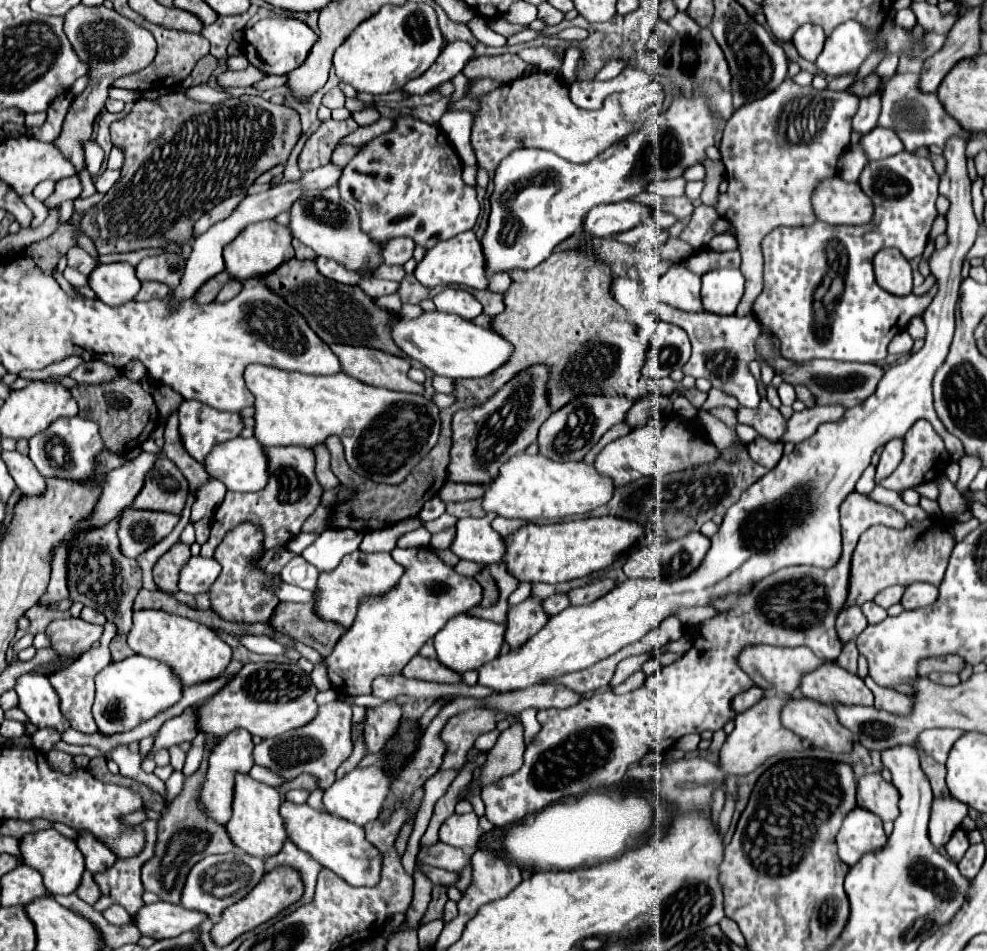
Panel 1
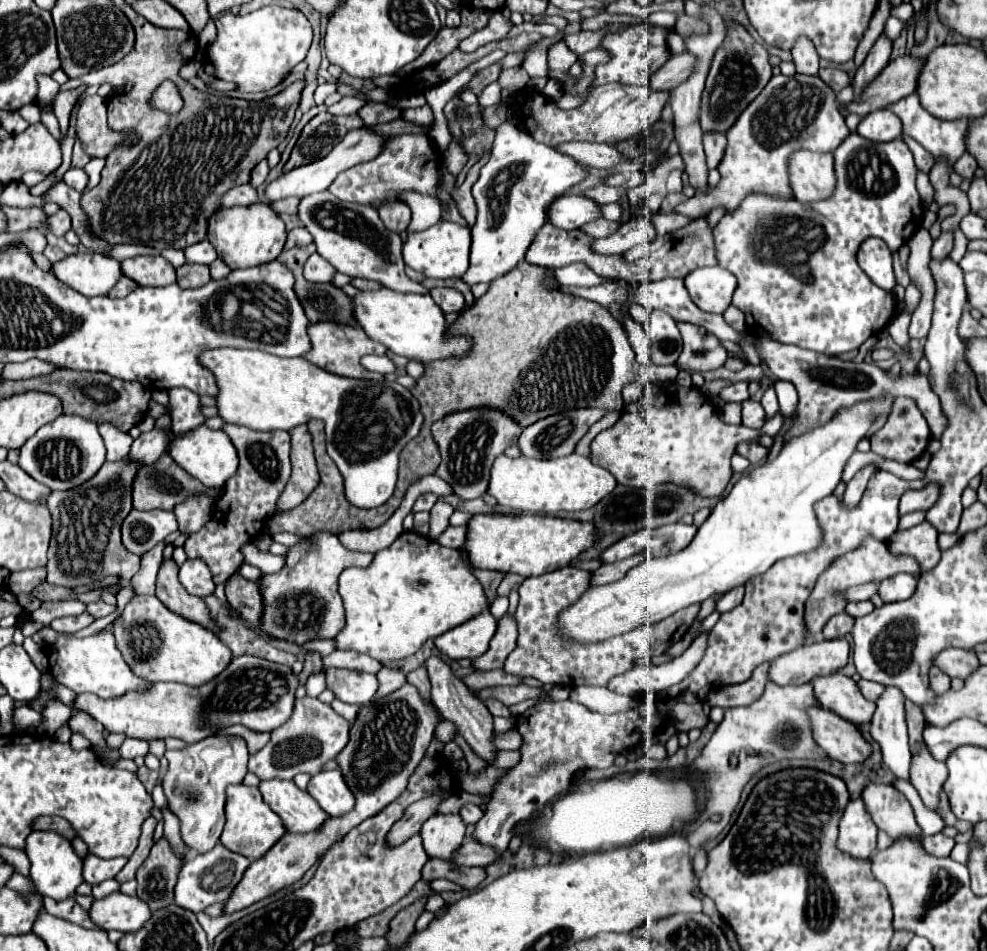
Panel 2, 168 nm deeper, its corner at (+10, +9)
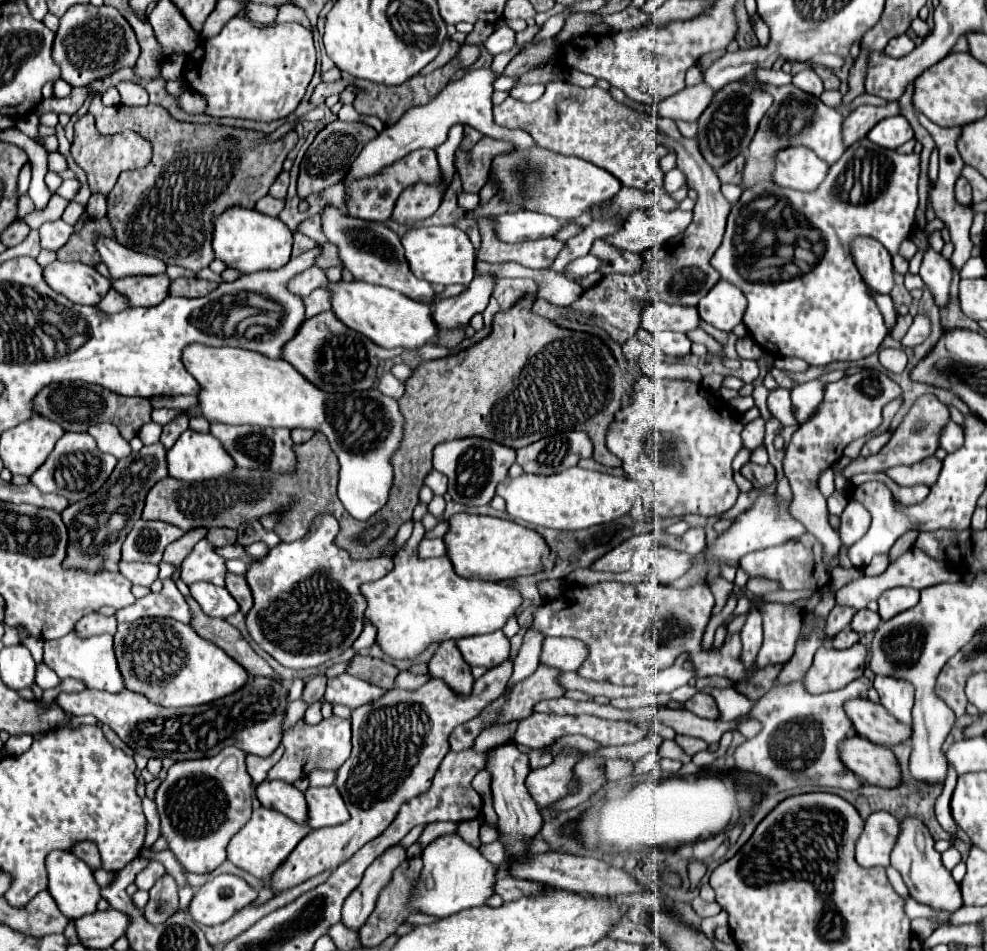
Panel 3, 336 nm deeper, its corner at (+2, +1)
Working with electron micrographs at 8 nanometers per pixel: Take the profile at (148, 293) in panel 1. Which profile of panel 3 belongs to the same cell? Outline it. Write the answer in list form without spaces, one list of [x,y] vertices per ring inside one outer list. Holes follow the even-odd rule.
[[[110,289],[102,299],[100,303],[96,305],[100,311],[104,313],[118,313],[122,309],[126,309],[126,299],[122,299],[122,295],[118,295],[118,291]]]

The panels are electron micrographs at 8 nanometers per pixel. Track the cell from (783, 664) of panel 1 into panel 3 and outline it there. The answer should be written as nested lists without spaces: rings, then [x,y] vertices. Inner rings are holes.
[[[856,643],[854,647],[850,649],[834,649],[834,647],[820,647],[814,655],[814,663],[812,667],[808,669],[806,677],[804,677],[804,685],[810,693],[824,693],[824,691],[834,691],[834,689],[842,689],[846,687],[850,681],[858,679],[864,675],[864,669],[866,669],[866,663],[868,663],[868,649],[862,645],[862,643]]]

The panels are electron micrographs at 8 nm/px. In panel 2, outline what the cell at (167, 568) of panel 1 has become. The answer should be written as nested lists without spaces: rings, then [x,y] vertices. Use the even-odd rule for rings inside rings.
[[[164,559],[158,571],[158,579],[156,579],[156,597],[174,613],[216,631],[208,609],[204,605],[204,601],[200,597],[188,595],[186,589],[182,587],[182,583],[178,581],[178,565],[174,559]]]

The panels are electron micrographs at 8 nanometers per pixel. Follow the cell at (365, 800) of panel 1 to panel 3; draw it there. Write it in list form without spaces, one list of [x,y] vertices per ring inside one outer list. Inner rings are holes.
[[[334,785],[308,787],[304,797],[306,797],[306,805],[308,805],[306,825],[310,829],[340,825],[348,819],[346,805],[344,805],[344,801],[342,801],[342,797]]]

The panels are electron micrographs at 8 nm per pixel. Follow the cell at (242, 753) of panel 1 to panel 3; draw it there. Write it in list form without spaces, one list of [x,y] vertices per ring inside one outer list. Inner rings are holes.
[[[224,747],[216,757],[178,761],[168,769],[166,779],[160,783],[154,803],[160,815],[160,835],[168,841],[168,849],[176,855],[184,871],[188,873],[210,873],[226,861],[226,845],[234,833],[250,819],[252,813],[254,785],[246,771],[246,755],[238,747]]]

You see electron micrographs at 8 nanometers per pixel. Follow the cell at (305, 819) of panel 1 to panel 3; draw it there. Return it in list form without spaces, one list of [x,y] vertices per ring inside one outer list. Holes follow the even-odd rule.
[[[262,781],[260,785],[256,785],[254,795],[262,803],[262,807],[280,811],[292,821],[304,823],[306,799],[294,785],[286,781]]]

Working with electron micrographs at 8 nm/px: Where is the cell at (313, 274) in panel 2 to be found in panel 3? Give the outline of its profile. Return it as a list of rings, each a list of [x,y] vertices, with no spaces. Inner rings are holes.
[[[310,267],[298,275],[294,275],[290,281],[288,281],[288,291],[292,295],[298,295],[298,297],[306,297],[310,295],[314,289],[320,289],[328,283],[324,271],[320,267]]]

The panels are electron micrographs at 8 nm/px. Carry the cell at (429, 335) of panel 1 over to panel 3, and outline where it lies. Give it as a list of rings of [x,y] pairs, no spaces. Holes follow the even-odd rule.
[[[328,281],[326,289],[330,291],[330,303],[332,313],[350,329],[366,335],[376,345],[392,349],[392,347],[404,347],[404,349],[416,349],[428,343],[436,337],[438,329],[434,327],[434,321],[430,317],[430,305],[426,303],[414,303],[414,299],[406,299],[402,293],[396,293],[388,287],[370,285],[362,281]]]

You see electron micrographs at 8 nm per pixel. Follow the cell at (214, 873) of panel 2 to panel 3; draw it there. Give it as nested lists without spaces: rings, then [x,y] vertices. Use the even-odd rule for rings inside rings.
[[[218,875],[200,887],[188,907],[188,913],[200,925],[218,925],[254,903],[256,897],[258,891],[254,891],[244,879]]]

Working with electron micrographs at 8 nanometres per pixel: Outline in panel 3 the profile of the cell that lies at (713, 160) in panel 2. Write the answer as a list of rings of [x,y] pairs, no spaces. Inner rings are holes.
[[[738,155],[736,159],[732,159],[730,163],[726,163],[720,171],[718,177],[722,183],[734,183],[740,185],[742,183],[742,169],[744,169],[744,155]]]

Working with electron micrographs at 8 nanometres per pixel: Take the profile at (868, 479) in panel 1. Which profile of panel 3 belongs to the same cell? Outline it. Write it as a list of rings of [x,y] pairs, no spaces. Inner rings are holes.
[[[860,473],[860,475],[854,475],[850,479],[850,485],[852,487],[860,487],[866,481],[883,482],[892,491],[892,497],[899,502],[898,505],[900,507],[910,507],[910,505],[916,505],[916,503],[924,501],[926,495],[928,495],[928,491],[930,491],[928,487],[922,487],[922,485],[918,485],[918,487],[902,487],[902,485],[894,483],[884,473]]]

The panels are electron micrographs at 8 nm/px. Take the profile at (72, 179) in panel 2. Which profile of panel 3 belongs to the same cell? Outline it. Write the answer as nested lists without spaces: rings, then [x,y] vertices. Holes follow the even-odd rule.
[[[66,179],[66,181],[62,181],[62,185],[56,189],[56,193],[60,195],[60,197],[64,197],[64,199],[72,199],[76,193],[78,193],[78,189],[80,189],[80,183],[76,181],[76,179]]]

